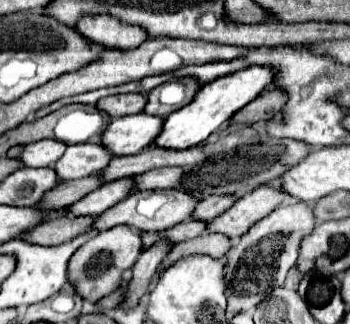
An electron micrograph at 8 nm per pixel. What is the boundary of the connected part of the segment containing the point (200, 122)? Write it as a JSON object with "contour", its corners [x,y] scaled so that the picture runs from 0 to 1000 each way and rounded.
{"contour":[[[726,198],[726,204],[709,204],[697,216],[663,222],[657,235],[617,241],[600,259],[583,259],[566,278],[566,296],[554,296],[554,309],[543,321],[531,321],[526,333],[514,333],[509,346],[486,352],[469,370],[469,389],[446,426],[446,444],[463,457],[526,463],[526,457],[543,457],[543,451],[583,438],[611,401],[623,401],[646,377],[657,377],[680,340],[691,340],[731,296],[743,296],[771,259],[783,259],[783,241],[789,241],[789,216],[777,204]]]}

